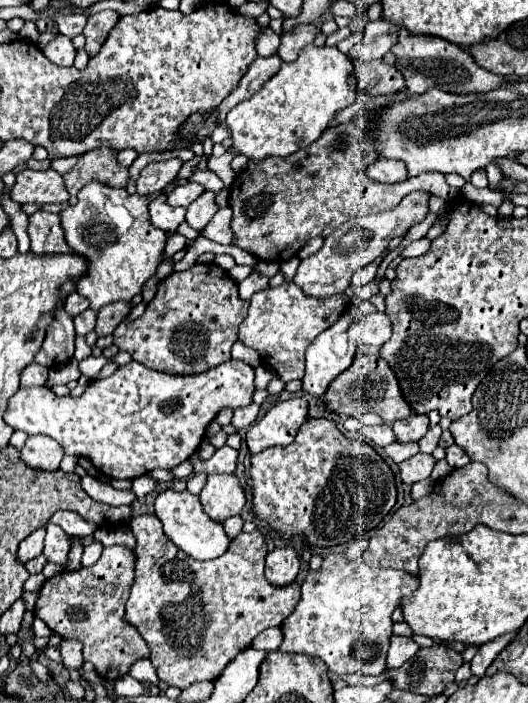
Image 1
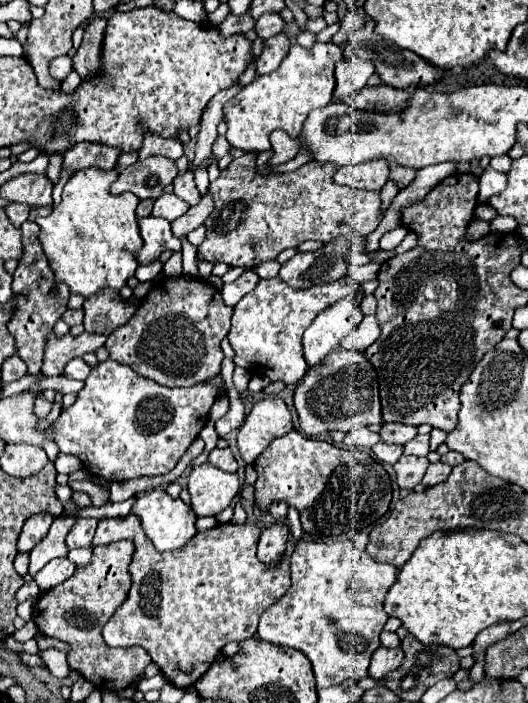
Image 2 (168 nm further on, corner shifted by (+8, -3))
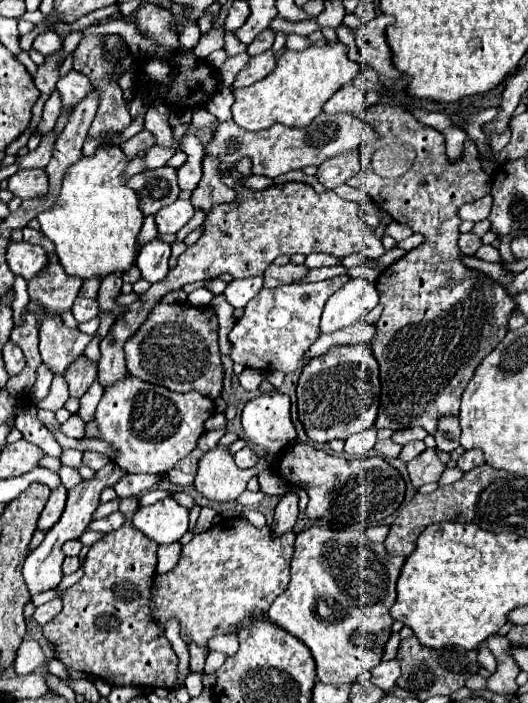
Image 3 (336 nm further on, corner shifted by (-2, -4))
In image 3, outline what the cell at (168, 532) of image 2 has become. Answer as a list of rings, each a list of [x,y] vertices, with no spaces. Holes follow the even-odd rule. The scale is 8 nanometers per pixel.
[[[166,497],[154,505],[140,507],[132,517],[132,525],[158,545],[176,543],[188,531],[188,509]]]

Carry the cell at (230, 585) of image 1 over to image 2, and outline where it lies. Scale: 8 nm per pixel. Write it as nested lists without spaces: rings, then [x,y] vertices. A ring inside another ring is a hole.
[[[136,514],[126,518],[104,518],[98,522],[94,546],[116,540],[132,540],[136,550],[130,562],[132,588],[126,602],[106,622],[102,636],[108,646],[142,646],[164,678],[178,686],[194,686],[212,666],[222,648],[232,640],[246,640],[258,630],[258,620],[272,604],[276,604],[290,590],[290,564],[284,558],[278,568],[266,568],[256,558],[260,528],[254,524],[220,524],[214,530],[200,532],[194,544],[188,544],[182,552],[156,552],[142,530],[142,522]]]

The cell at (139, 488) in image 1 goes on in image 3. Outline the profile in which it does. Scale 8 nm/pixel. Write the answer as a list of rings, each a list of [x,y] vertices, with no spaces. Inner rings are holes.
[[[60,467],[60,471],[58,471],[58,477],[60,477],[60,481],[68,487],[68,489],[72,489],[72,485],[76,483],[76,481],[80,481],[80,475],[78,475],[78,471],[76,469],[72,469],[72,467]]]

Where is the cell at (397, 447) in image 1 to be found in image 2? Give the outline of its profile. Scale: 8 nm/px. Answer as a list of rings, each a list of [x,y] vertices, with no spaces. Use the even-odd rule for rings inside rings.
[[[380,442],[380,444],[374,444],[372,452],[374,452],[374,456],[376,456],[378,460],[388,462],[388,464],[396,464],[398,458],[402,456],[402,452],[404,452],[404,446],[394,446],[394,444],[384,444],[384,442]]]

